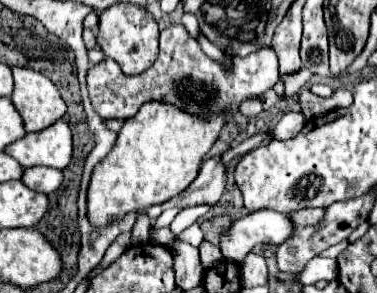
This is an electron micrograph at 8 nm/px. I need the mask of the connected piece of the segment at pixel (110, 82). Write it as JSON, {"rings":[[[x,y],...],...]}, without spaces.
{"rings":[[[169,26],[161,32],[159,38],[159,58],[151,68],[141,72],[139,76],[125,76],[119,64],[111,58],[105,58],[101,64],[93,66],[87,74],[89,98],[97,114],[101,118],[131,118],[137,110],[149,100],[165,100],[177,104],[179,108],[193,114],[219,114],[227,112],[227,118],[237,112],[243,100],[249,100],[265,90],[271,90],[279,82],[277,72],[277,56],[273,48],[265,48],[261,52],[253,52],[253,56],[235,58],[233,70],[223,70],[215,60],[211,60],[199,46],[197,40],[187,36],[185,26]]]}

